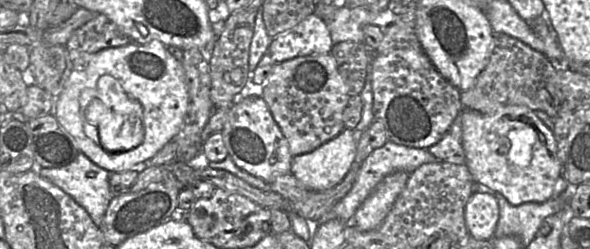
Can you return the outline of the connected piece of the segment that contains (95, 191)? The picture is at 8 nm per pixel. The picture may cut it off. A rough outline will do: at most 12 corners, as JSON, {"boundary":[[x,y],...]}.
{"boundary":[[84,153],[35,171],[101,226],[112,201],[110,173]]}

